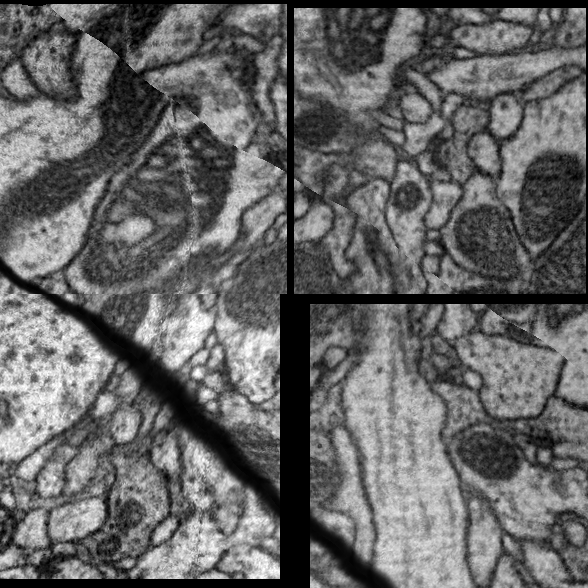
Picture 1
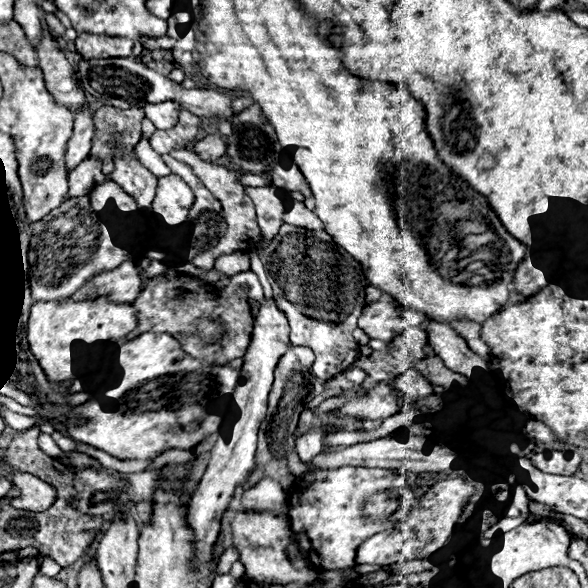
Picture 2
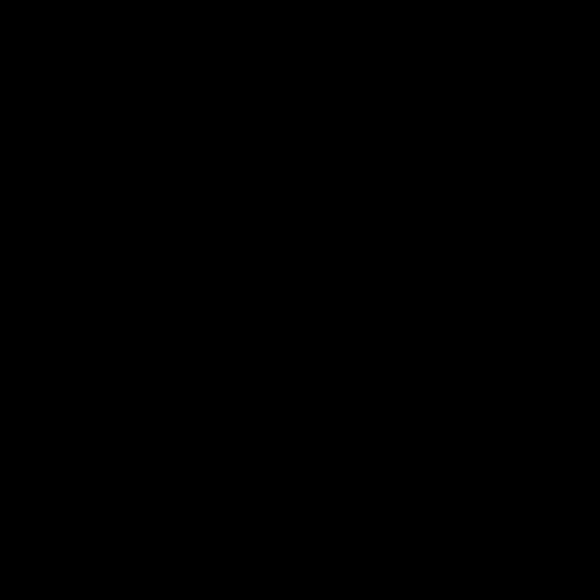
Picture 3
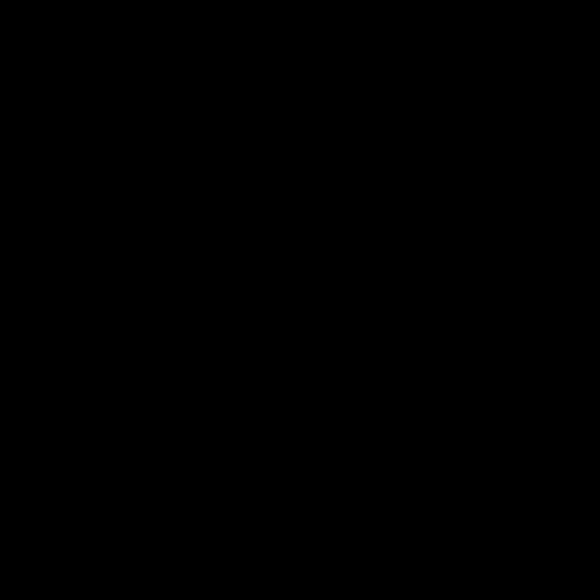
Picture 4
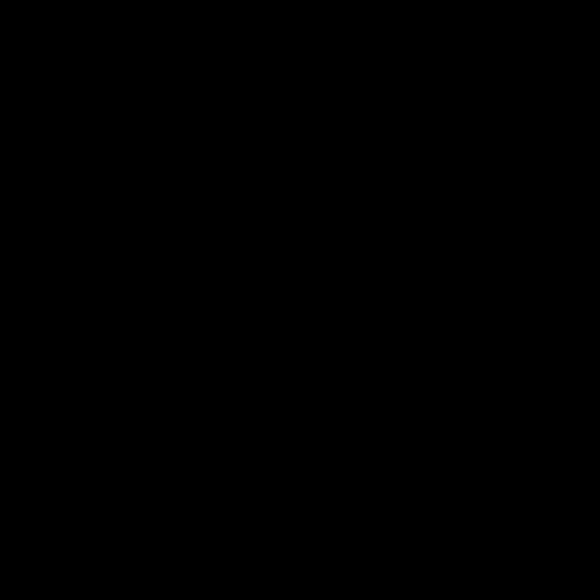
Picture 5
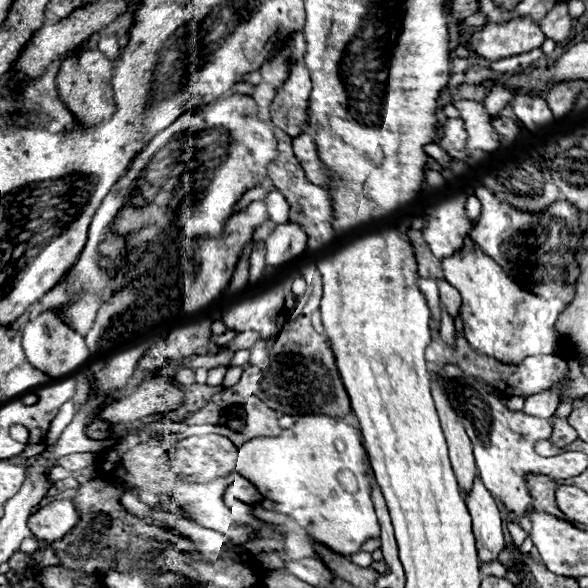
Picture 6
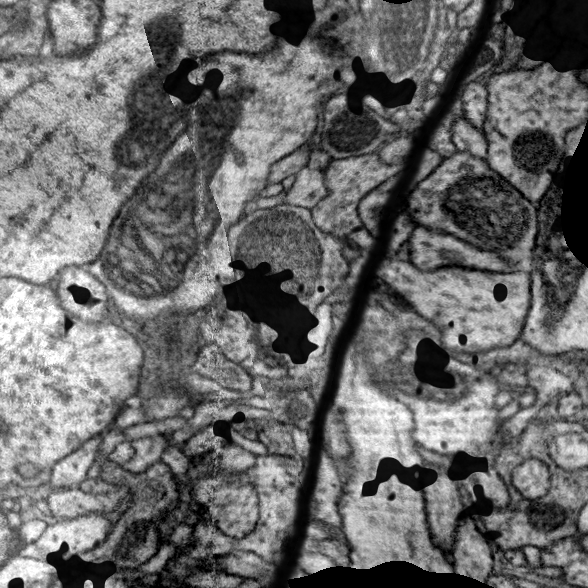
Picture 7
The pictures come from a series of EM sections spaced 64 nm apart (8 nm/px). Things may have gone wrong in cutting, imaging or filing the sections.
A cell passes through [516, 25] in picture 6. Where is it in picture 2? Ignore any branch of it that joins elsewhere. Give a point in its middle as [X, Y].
[89, 46]

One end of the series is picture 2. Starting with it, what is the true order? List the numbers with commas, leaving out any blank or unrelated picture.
2, 7, 1, 6

